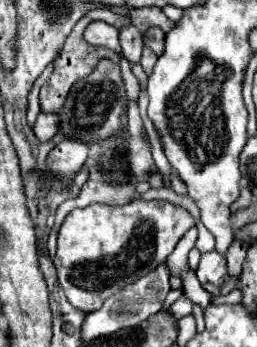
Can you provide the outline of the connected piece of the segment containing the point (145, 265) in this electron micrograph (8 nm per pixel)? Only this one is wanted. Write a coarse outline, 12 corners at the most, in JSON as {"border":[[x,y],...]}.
{"border":[[168,201],[68,213],[54,267],[84,313],[164,263],[192,225]]}

